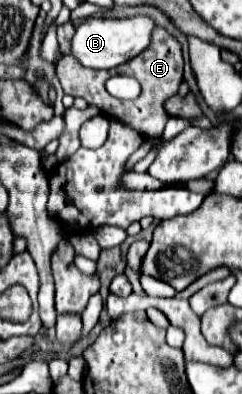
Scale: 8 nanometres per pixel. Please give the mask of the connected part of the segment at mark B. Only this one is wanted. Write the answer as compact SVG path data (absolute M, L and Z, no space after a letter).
M133 16L133 18L87 18L77 26L77 32L71 40L71 56L77 58L85 68L93 70L111 70L119 64L135 58L149 46L151 30L155 28L153 20L147 16Z

